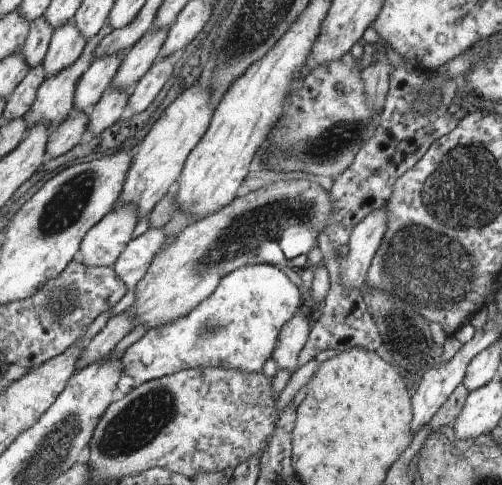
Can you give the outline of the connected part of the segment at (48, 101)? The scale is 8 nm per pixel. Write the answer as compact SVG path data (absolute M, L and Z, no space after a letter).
M107 22L105 27L86 43L86 48L83 50L83 53L80 55L80 58L76 60L76 62L73 62L70 66L67 66L64 70L57 72L55 75L46 77L46 80L39 88L36 102L33 104L33 107L26 116L29 128L41 120L47 120L51 124L52 128L55 128L71 113L71 111L75 108L75 92L80 79L84 76L84 74L86 74L89 66L94 62L95 54L100 46L100 43L112 31L113 26Z

